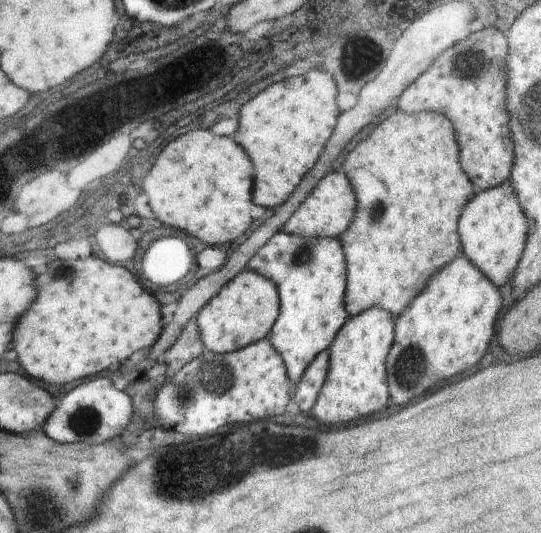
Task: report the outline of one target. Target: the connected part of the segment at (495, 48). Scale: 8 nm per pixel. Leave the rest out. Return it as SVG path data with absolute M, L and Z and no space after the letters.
M496 28L475 30L467 37L445 50L435 64L430 66L417 80L414 80L399 96L399 110L404 113L441 112L451 120L457 144L460 148L461 166L476 190L484 191L499 186L509 180L513 166L515 149L509 124L509 114L505 108L507 96L507 40Z

